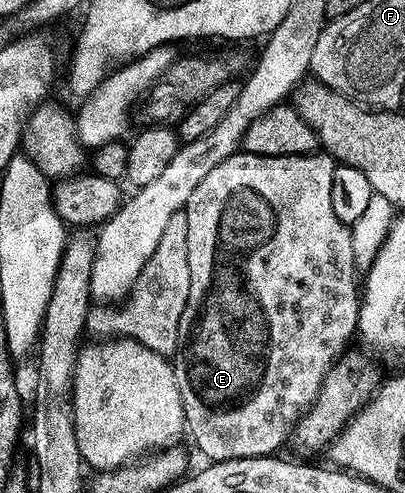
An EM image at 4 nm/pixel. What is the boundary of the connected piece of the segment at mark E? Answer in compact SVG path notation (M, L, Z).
M238 152L223 160L199 184L187 200L184 212L187 216L187 259L190 269L190 295L179 320L178 344L171 365L179 384L179 396L185 409L185 425L188 437L193 437L199 453L209 462L232 458L259 458L272 455L290 437L297 421L317 399L320 386L338 359L346 353L348 342L357 334L357 313L361 310L359 282L353 279L355 265L352 254L350 227L335 216L331 205L331 176L334 161L324 152L311 154L276 154L263 156Z

